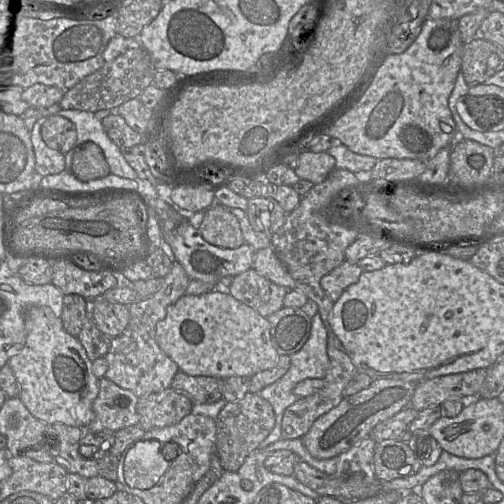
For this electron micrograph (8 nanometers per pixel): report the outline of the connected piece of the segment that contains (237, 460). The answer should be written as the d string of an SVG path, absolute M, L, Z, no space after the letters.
M256 393L227 402L216 418L216 454L224 471L237 472L246 458L268 437L275 425L272 405Z

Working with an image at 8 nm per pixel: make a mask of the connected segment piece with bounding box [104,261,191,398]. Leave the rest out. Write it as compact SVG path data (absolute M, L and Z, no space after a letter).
M174 261L171 271L163 278L163 284L156 293L128 306L129 324L121 335L111 339L110 348L104 356L108 363L105 373L107 379L123 389L130 390L138 398L171 387L179 368L156 343L156 324L165 318L168 306L185 295L190 281L180 262Z

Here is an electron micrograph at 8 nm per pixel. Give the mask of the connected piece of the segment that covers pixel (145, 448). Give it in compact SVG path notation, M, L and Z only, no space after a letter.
M144 441L131 446L123 463L125 483L133 489L154 487L172 463L172 456L163 444Z

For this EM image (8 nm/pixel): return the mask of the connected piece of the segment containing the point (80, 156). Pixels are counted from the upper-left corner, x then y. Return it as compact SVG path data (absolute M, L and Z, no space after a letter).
M85 142L75 147L71 170L82 182L105 178L111 174L102 149L94 142Z

